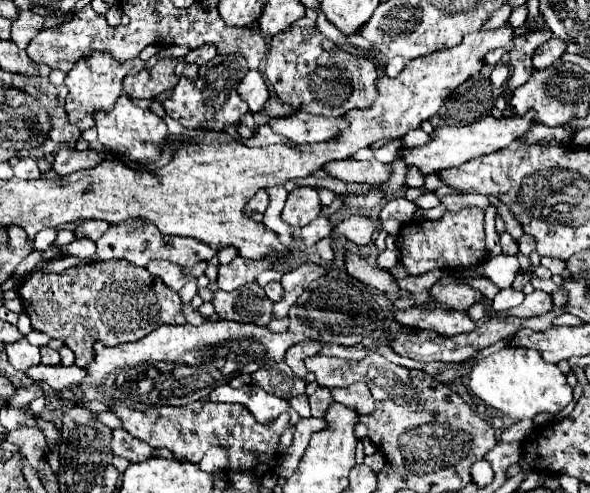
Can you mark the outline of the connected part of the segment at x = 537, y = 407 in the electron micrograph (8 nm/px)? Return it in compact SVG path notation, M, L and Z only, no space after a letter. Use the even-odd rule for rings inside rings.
M503 347L501 351L481 359L469 375L469 389L483 399L483 403L495 407L513 421L535 421L541 413L557 417L573 401L573 387L569 387L567 377L557 365L543 361L537 351L521 353L521 349L511 347Z

